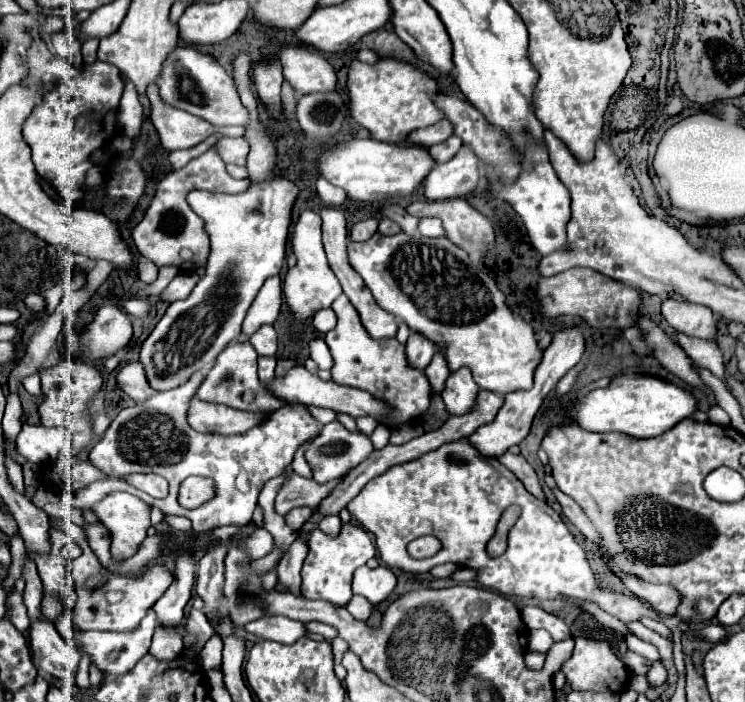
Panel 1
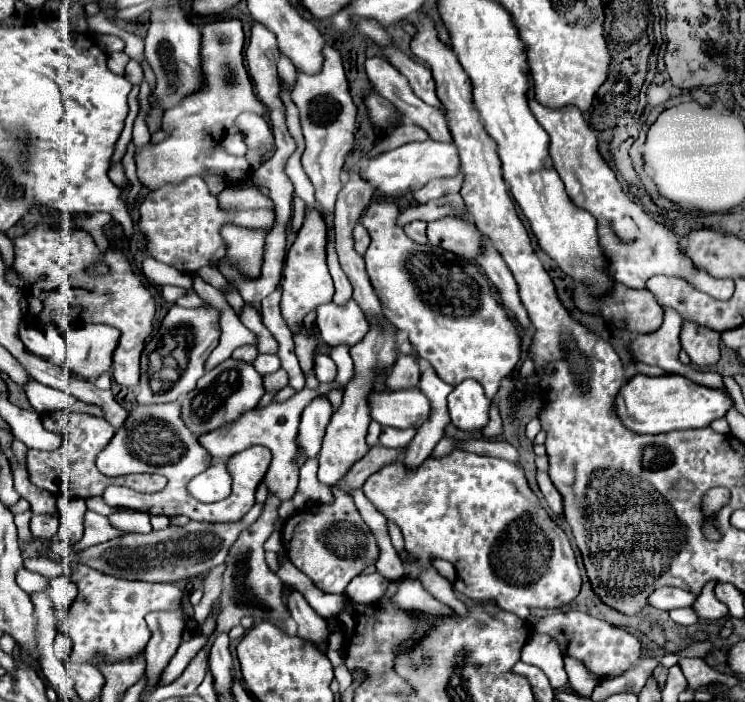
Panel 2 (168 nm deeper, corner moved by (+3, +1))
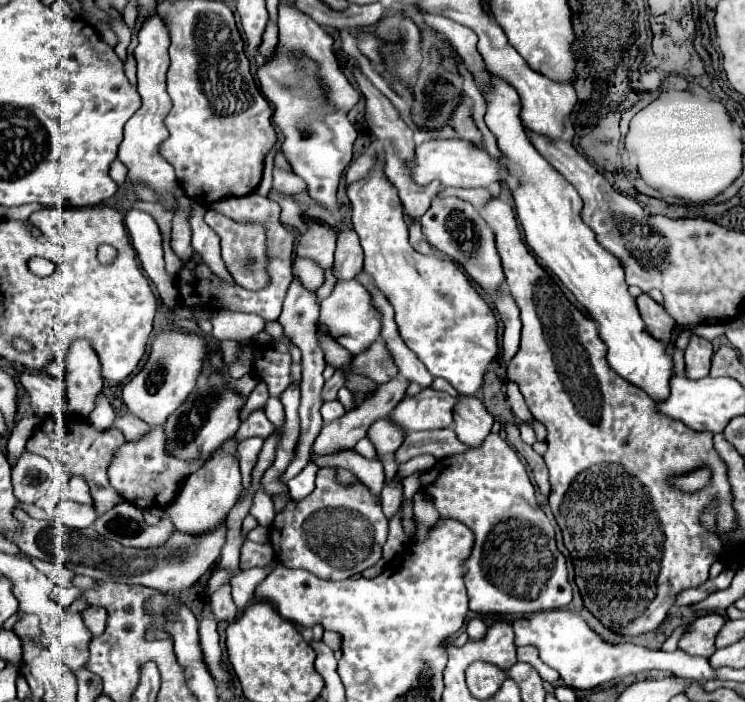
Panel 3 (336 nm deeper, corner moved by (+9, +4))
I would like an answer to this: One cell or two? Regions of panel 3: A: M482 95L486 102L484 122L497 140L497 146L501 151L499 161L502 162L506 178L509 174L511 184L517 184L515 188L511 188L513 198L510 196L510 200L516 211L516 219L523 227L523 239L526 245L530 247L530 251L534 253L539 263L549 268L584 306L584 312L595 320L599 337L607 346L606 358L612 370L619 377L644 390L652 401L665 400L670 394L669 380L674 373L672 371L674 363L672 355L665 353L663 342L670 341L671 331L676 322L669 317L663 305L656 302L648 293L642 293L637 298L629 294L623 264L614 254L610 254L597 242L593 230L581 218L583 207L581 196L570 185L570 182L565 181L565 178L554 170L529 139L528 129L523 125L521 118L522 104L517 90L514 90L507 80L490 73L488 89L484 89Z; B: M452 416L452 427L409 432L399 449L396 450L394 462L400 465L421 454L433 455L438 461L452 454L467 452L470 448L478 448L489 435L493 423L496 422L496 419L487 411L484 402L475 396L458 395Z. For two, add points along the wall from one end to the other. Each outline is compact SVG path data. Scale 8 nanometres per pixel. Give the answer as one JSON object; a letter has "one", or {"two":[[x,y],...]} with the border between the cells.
{"A":{"two":[[636,298],[637,311],[644,323],[644,329],[656,339],[663,341]]},"B":{"two":[[452,427],[451,429],[454,433],[470,447]]}}

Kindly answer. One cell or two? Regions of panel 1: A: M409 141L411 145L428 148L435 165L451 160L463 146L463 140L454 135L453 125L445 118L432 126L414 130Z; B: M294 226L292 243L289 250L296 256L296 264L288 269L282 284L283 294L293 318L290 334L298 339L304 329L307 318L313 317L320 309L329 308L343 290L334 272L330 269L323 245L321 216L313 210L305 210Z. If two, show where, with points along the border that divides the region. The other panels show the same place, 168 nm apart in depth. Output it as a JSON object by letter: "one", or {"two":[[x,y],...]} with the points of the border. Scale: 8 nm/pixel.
{"A":{"two":[[455,135],[450,135],[428,148]]},"B":"one"}

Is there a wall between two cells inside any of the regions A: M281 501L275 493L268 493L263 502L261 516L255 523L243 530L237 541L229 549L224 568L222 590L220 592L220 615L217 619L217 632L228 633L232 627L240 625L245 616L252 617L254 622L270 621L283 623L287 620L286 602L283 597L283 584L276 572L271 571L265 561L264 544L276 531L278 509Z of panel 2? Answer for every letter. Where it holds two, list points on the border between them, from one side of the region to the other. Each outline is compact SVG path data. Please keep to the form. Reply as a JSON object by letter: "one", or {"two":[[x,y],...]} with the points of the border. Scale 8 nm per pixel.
{"A":"one"}

